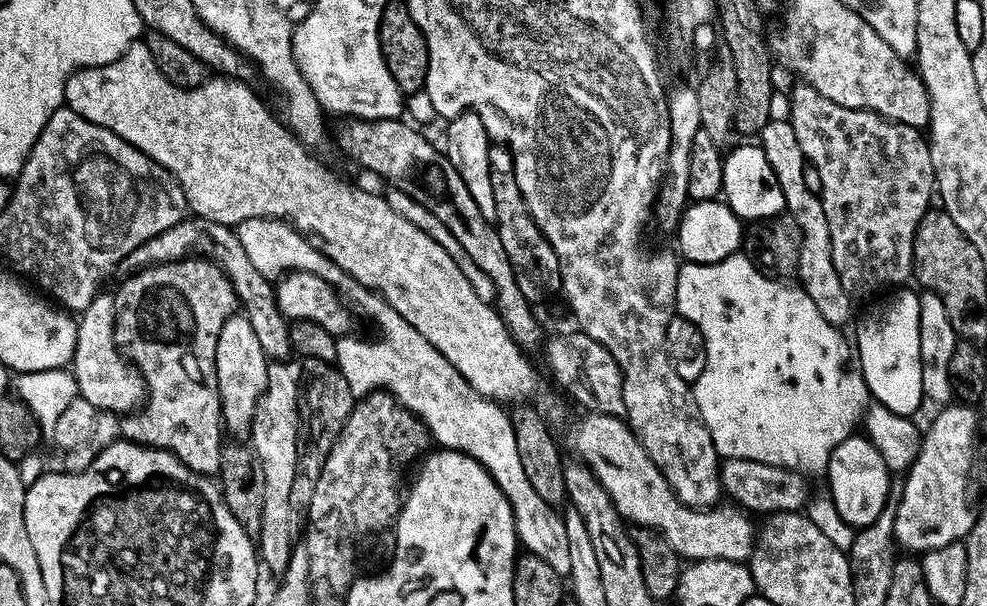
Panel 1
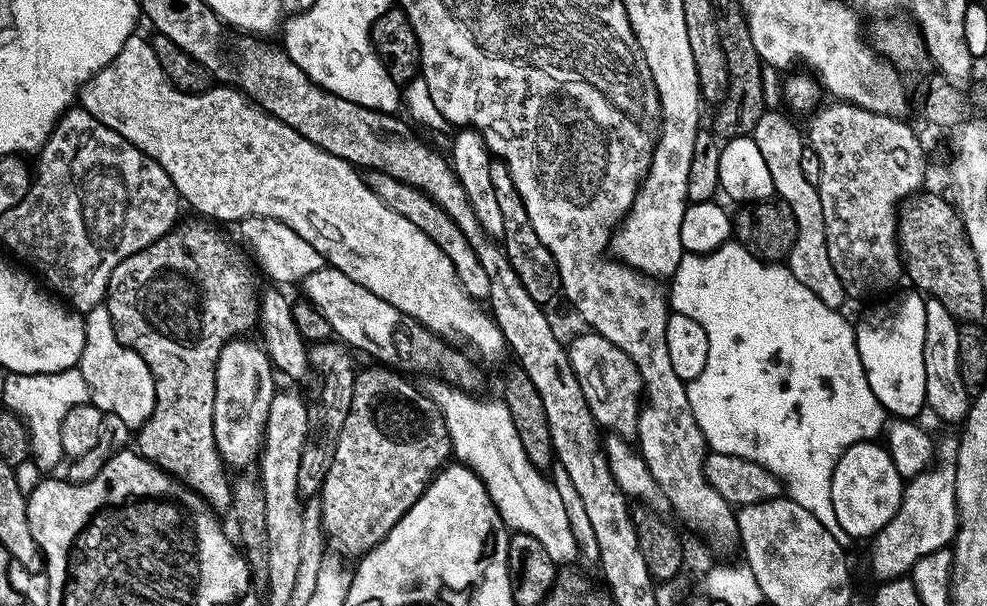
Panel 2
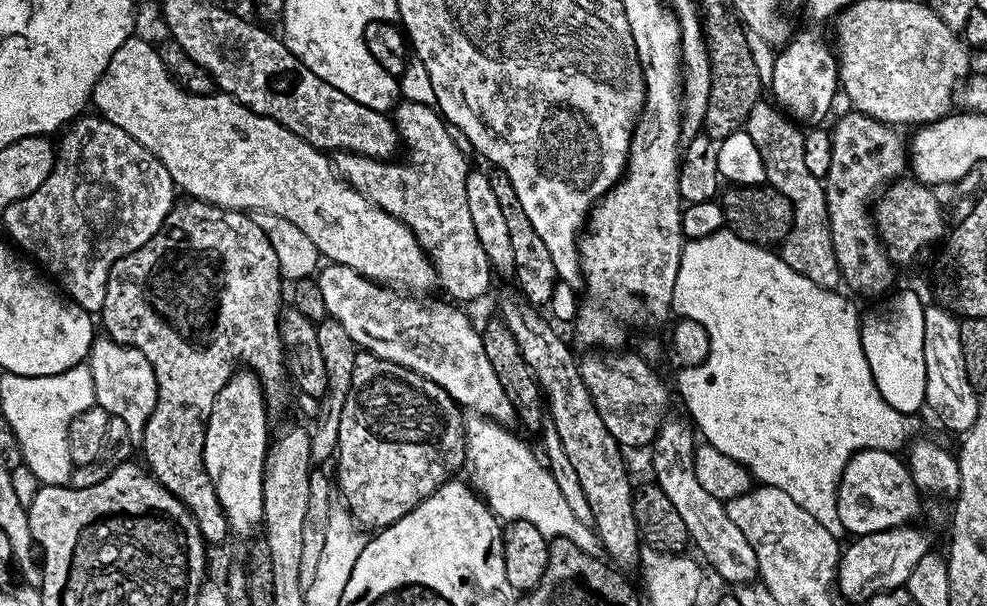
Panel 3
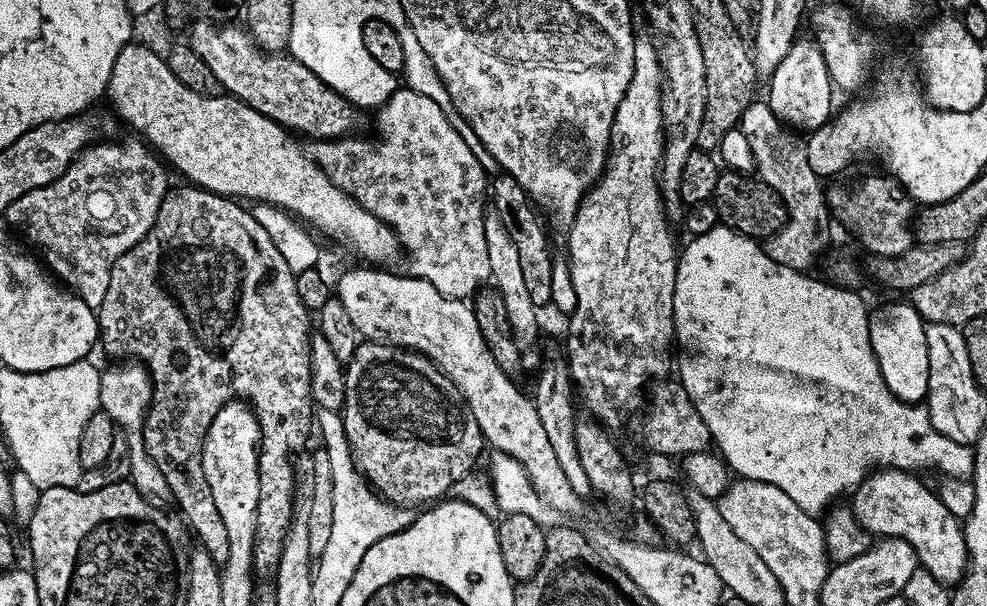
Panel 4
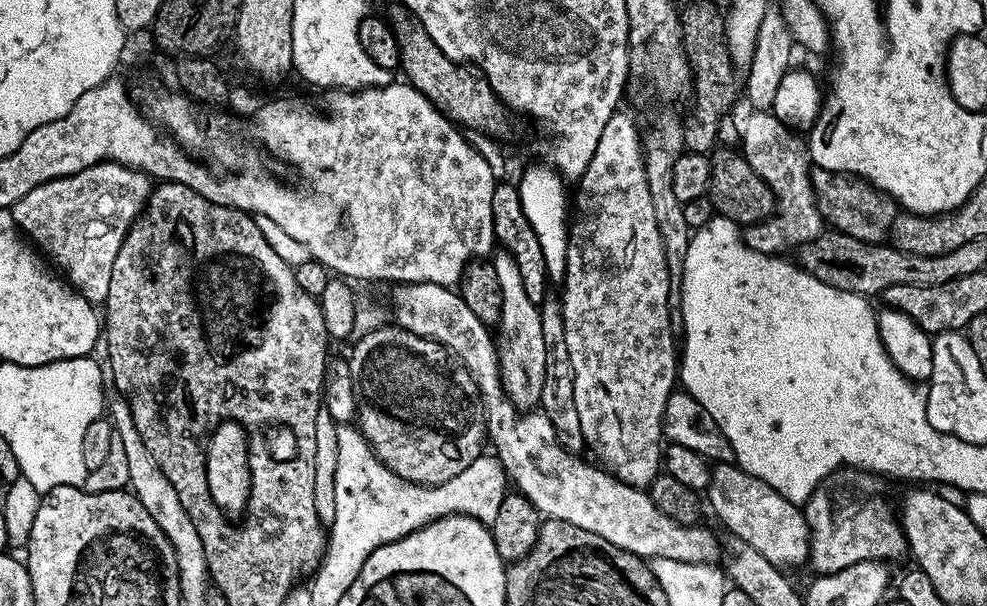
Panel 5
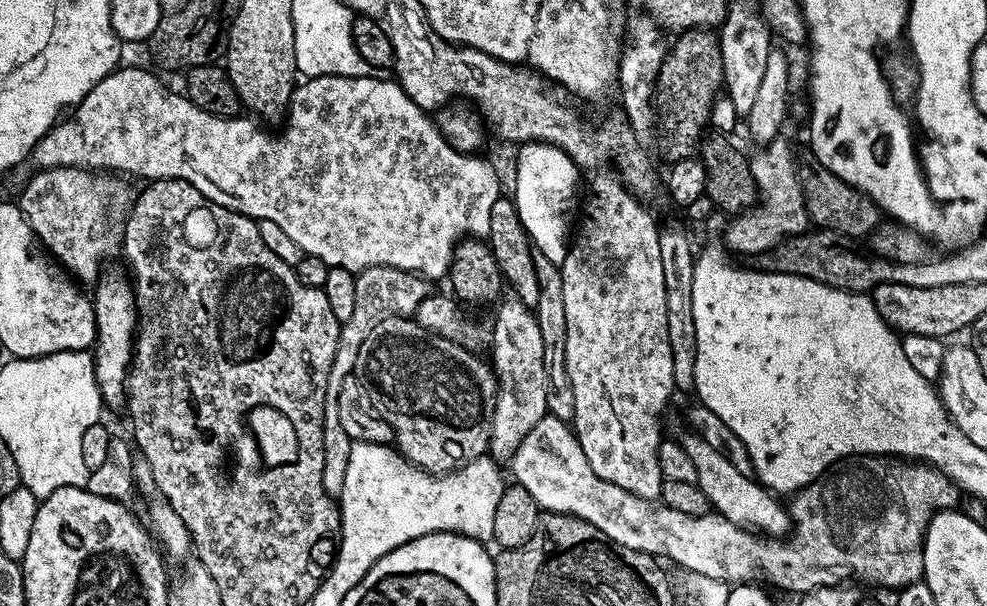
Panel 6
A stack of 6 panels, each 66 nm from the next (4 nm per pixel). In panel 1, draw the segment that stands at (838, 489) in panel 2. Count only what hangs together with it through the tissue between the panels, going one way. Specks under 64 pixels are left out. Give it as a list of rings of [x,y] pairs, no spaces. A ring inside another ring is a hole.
[[[853,434],[846,438],[830,454],[828,471],[828,492],[832,505],[836,508],[839,519],[847,522],[854,530],[870,526],[886,510],[888,490],[894,480],[893,473],[888,471],[882,454],[878,452],[864,434]]]

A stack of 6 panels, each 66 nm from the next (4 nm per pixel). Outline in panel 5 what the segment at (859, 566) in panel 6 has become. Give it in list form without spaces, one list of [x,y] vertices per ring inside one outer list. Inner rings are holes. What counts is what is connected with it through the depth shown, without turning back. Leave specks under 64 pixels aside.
[[[499,355],[468,356],[462,360],[462,366],[471,374],[480,392],[486,436],[489,443],[496,446],[497,459],[517,491],[527,497],[541,515],[589,530],[643,560],[671,558],[695,564],[719,561],[720,548],[710,529],[680,524],[654,505],[645,489],[622,483],[612,473],[598,471],[575,453],[565,450],[544,411],[533,410],[520,415],[504,395]],[[845,466],[831,472],[812,491],[812,497],[803,505],[802,511],[810,533],[810,564],[817,568],[817,573],[846,570],[846,566],[854,566],[867,560],[893,562],[892,560],[900,560],[909,555],[910,549],[904,539],[901,521],[897,513],[892,513],[891,506],[884,501],[884,488],[880,485],[880,480],[881,477],[877,473]]]

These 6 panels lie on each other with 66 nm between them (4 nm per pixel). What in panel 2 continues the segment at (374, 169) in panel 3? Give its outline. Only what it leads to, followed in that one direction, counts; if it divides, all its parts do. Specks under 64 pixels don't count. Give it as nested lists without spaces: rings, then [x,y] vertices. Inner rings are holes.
[[[368,172],[366,179],[369,188],[374,190],[374,194],[378,194],[378,198],[382,198],[382,202],[386,202],[386,206],[390,206],[390,210],[398,210],[398,214],[402,214],[402,218],[410,218],[410,222],[414,222],[414,226],[418,226],[418,230],[426,233],[440,247],[442,254],[446,254],[446,258],[450,258],[450,262],[458,274],[458,282],[466,290],[466,294],[470,294],[477,302],[483,301],[490,294],[490,278],[486,278],[486,270],[482,270],[482,262],[478,262],[470,242],[464,237],[462,230],[458,230],[458,226],[450,218],[450,214],[443,212],[420,189],[411,188],[409,184],[390,178],[385,172]]]

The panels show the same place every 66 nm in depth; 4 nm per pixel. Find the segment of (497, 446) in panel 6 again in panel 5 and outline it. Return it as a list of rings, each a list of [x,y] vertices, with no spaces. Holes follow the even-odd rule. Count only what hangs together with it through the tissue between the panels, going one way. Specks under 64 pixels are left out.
[[[497,251],[491,257],[494,274],[498,274],[498,290],[502,290],[502,318],[498,325],[500,331],[500,380],[504,387],[504,395],[520,412],[533,411],[540,403],[542,386],[546,377],[545,341],[542,338],[542,318],[540,308],[530,298],[526,298],[526,289],[522,287],[522,277],[518,275],[518,265],[510,253]]]

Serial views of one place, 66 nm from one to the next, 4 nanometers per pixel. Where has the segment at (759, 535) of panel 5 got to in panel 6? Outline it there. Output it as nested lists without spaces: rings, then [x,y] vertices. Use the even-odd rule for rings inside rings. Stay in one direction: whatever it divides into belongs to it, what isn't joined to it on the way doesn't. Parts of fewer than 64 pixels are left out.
[[[688,434],[688,437],[683,437],[682,443],[686,454],[690,454],[690,459],[694,462],[694,470],[698,470],[696,484],[719,515],[725,516],[739,528],[746,528],[757,534],[767,534],[772,538],[783,537],[791,529],[792,518],[789,509],[785,505],[783,508],[776,501],[779,499],[759,480],[748,472],[738,470],[738,466],[718,454],[718,450],[714,450],[714,446],[710,446],[710,442],[706,442],[701,436]]]

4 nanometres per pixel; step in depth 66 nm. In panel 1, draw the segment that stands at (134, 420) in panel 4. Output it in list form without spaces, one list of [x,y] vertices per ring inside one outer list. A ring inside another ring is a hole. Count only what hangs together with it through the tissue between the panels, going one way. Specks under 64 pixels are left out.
[[[97,293],[90,306],[79,315],[76,328],[75,354],[70,368],[76,380],[78,396],[92,403],[99,411],[128,414],[139,409],[146,399],[144,377],[117,350],[113,340],[116,321],[115,297]]]

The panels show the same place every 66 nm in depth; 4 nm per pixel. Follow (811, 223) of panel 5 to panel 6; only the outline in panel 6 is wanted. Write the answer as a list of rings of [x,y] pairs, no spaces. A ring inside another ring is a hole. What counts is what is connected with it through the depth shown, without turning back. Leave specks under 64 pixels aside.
[[[784,138],[771,140],[769,144],[757,147],[756,153],[751,153],[748,165],[756,183],[758,199],[751,208],[733,215],[732,220],[724,228],[723,247],[737,257],[749,256],[755,258],[763,252],[769,252],[778,242],[787,236],[809,231],[810,221],[806,202],[802,198],[802,186],[796,173],[797,157],[792,156],[792,148]]]

